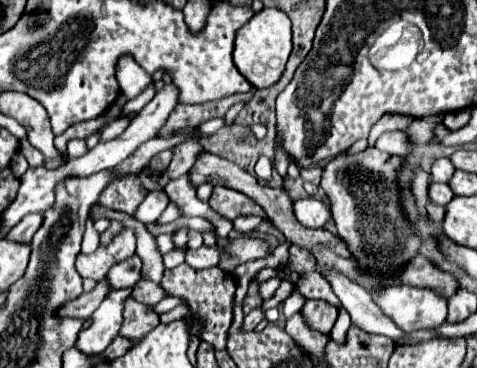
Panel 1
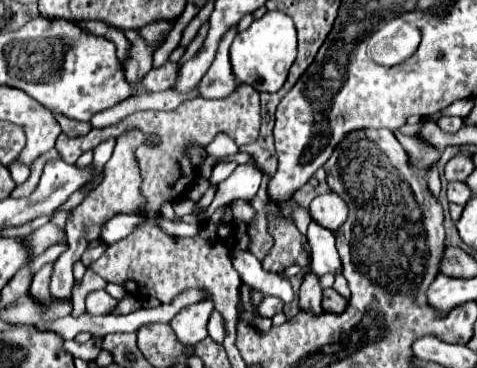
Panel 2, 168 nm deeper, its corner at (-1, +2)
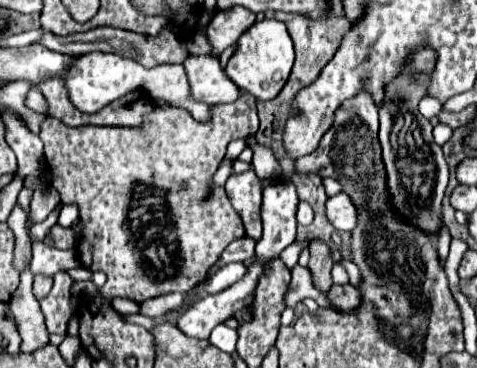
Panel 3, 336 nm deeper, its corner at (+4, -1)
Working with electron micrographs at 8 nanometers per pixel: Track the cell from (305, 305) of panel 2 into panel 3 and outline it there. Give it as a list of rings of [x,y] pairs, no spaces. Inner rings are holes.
[[[315,238],[309,244],[309,252],[311,252],[311,260],[309,260],[309,270],[313,274],[313,284],[315,288],[319,288],[321,292],[329,292],[329,288],[333,286],[331,280],[331,268],[333,268],[333,254],[327,242]]]

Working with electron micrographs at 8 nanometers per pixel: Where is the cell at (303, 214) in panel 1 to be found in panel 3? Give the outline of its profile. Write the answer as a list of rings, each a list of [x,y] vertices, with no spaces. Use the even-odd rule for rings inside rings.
[[[337,194],[329,198],[325,208],[327,208],[327,218],[337,230],[351,232],[359,222],[359,214],[355,206],[351,204],[351,198],[347,198],[347,194]]]

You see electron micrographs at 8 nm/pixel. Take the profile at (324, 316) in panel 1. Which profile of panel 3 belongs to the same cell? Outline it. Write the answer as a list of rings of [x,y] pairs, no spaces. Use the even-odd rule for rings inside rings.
[[[345,284],[345,286],[331,286],[329,290],[329,300],[339,308],[339,310],[351,310],[357,308],[361,302],[361,294],[355,286]]]

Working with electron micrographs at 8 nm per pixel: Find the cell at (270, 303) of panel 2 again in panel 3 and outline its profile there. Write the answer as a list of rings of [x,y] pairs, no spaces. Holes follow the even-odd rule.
[[[295,266],[291,270],[291,286],[289,286],[289,292],[285,296],[285,302],[287,302],[287,308],[295,308],[297,302],[305,300],[305,298],[313,298],[313,300],[319,300],[323,292],[315,290],[313,288],[313,282],[311,282],[311,272],[305,268],[305,266]]]

